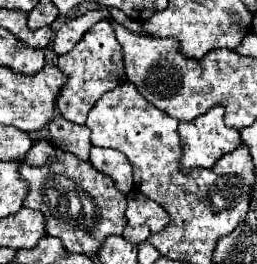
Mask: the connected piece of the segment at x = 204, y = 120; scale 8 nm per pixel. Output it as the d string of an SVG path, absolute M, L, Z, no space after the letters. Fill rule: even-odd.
M219 105L219 107L213 107L209 109L205 115L199 115L197 119L193 119L191 123L179 123L179 137L181 137L181 161L179 161L179 167L181 171L187 175L191 173L195 167L201 167L201 169L211 169L219 157L223 157L225 153L233 151L237 145L239 145L239 131L235 129L227 129L225 123L223 123L223 115L225 115L225 109Z

